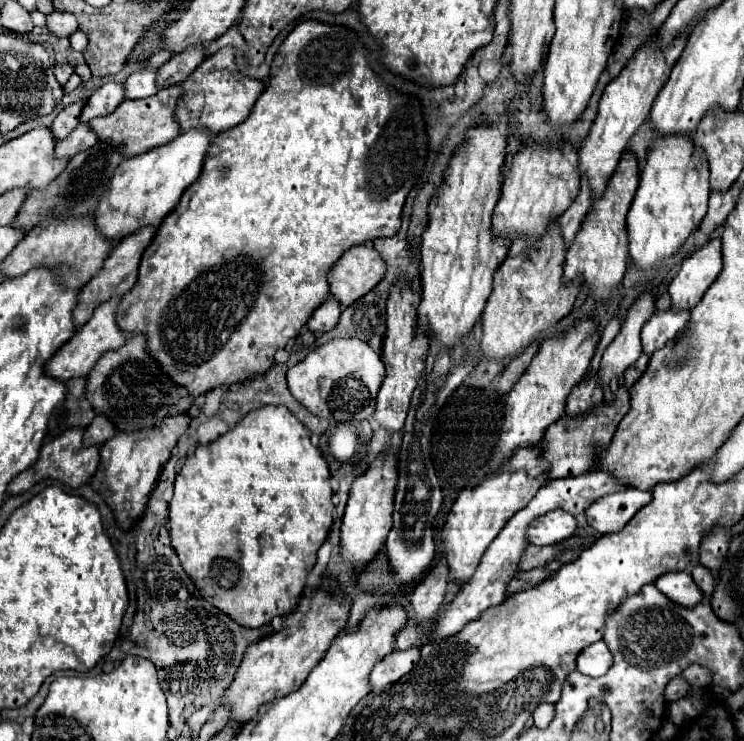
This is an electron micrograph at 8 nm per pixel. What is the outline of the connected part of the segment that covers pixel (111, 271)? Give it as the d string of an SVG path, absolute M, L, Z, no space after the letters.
M145 226L143 230L139 230L139 232L123 238L115 246L115 250L111 250L111 254L107 256L107 262L103 264L103 268L99 270L99 274L95 274L95 278L91 278L79 290L79 306L75 306L75 326L81 328L83 324L87 324L87 320L91 318L93 310L99 304L103 304L103 302L107 302L107 300L111 300L115 296L123 296L123 294L127 294L127 290L133 288L133 284L137 282L137 270L139 270L139 262L141 262L143 250L149 246L149 242L153 240L153 236L155 236L155 228L153 226Z

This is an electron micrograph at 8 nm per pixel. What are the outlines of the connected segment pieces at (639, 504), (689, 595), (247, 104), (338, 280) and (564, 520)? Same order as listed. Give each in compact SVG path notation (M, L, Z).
M627 488L609 494L607 498L599 498L599 502L593 502L585 510L585 516L593 530L601 534L617 532L649 502L651 502L651 492Z
M667 572L663 576L659 576L655 580L655 586L673 602L685 606L685 608L693 608L703 600L701 590L697 588L697 584L693 582L689 572Z
M223 48L217 54L205 58L181 86L183 86L183 98L179 98L175 108L175 120L179 122L181 132L203 126L213 134L229 130L239 122L243 122L265 88L263 82L243 78L237 72L233 48Z
M371 244L355 246L347 250L329 272L331 294L341 306L349 306L373 290L383 280L385 272L387 266Z
M553 510L551 514L543 514L539 522L531 522L527 528L527 540L529 544L547 546L547 544L559 544L573 536L577 528L575 518L565 510Z

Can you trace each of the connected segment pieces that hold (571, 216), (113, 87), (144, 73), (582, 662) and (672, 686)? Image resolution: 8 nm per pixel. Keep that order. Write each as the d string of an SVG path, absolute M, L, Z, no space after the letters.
M581 182L579 196L571 204L571 208L567 208L567 214L563 214L563 218L559 218L561 232L563 232L563 238L565 238L567 244L577 234L577 230L579 230L583 218L585 218L585 212L589 210L589 206L591 206L591 190L587 190L587 182Z
M107 82L99 90L93 92L93 96L85 102L85 108L81 110L81 124L87 124L89 120L97 116L111 114L119 104L123 102L123 84L121 82Z
M141 68L125 80L125 100L147 98L157 94L157 90L159 86L155 84L155 70L149 68Z
M603 640L581 650L577 658L577 670L585 676L603 676L613 664L613 656Z
M675 676L675 678L667 684L667 688L665 688L665 698L667 698L667 702L675 702L675 700L687 696L689 688L691 688L691 686L689 686L689 682L687 682L683 676Z

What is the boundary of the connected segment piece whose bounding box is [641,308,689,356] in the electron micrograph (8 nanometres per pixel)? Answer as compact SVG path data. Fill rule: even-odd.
M669 308L663 312L655 312L641 330L643 352L651 356L657 348L665 346L669 340L677 336L677 332L685 326L687 320L689 320L689 310Z

